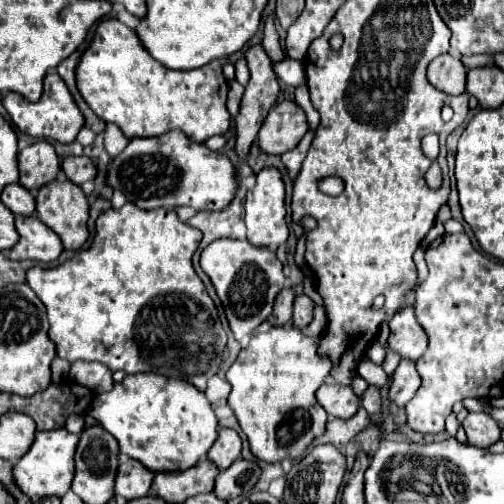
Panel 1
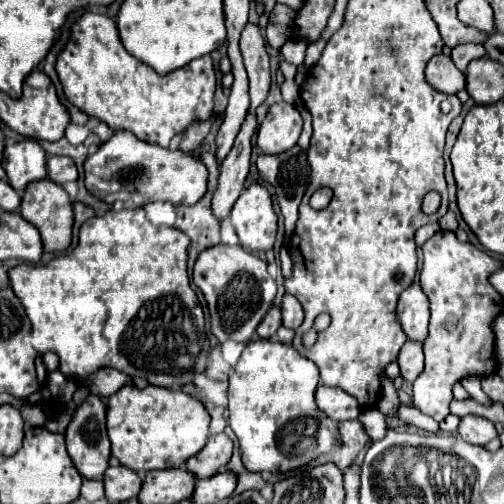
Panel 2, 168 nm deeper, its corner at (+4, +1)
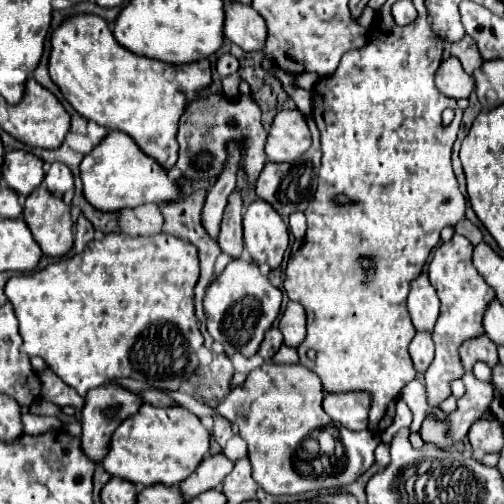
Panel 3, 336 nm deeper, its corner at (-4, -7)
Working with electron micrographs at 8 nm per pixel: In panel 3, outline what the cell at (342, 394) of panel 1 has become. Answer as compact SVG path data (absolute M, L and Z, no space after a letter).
M352 390L324 396L324 410L332 420L338 420L348 430L368 428L368 410L372 396L366 390Z

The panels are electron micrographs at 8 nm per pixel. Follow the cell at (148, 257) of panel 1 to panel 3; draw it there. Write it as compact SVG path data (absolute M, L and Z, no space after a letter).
M118 232L106 234L102 240L92 240L88 242L88 246L84 248L82 254L70 256L70 258L62 258L58 262L48 264L46 268L42 268L40 272L30 272L30 274L20 274L20 276L12 276L6 282L4 294L10 300L14 314L20 322L20 336L24 340L22 344L22 352L32 356L40 356L50 370L62 378L64 384L68 384L70 388L74 388L80 396L86 396L88 390L98 388L108 384L110 380L116 378L134 378L134 380L142 380L148 382L156 388L166 388L166 390L178 390L182 382L186 382L198 368L198 348L204 344L204 338L196 326L196 316L194 316L194 286L198 280L198 256L196 256L196 248L190 242L184 242L176 236L170 234L156 234L156 236L122 236Z

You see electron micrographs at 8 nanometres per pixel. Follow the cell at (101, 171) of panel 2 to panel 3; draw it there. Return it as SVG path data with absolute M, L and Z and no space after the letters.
M110 130L80 162L80 178L84 184L84 198L98 210L136 208L140 204L156 202L164 204L176 200L178 186L168 178L168 172L160 168L150 156L140 152L136 142L120 130Z

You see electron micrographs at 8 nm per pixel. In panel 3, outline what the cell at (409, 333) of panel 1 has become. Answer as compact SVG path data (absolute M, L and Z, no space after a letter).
M422 272L416 280L412 280L410 296L408 296L408 310L410 310L412 324L416 330L432 332L438 310L440 310L440 300L436 296L436 290L428 282L426 272Z

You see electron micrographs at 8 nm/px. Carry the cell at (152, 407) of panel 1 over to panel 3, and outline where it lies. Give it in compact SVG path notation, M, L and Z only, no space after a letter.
M144 404L138 414L126 418L110 440L110 450L102 458L102 468L110 476L128 480L140 488L152 484L176 486L188 478L194 468L208 454L210 432L200 422L196 414L178 406L178 408L156 408Z

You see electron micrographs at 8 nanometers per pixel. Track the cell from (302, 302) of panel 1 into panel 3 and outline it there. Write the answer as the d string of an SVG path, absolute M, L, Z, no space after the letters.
M288 302L282 318L280 332L284 336L284 344L298 348L306 338L306 312L298 302Z

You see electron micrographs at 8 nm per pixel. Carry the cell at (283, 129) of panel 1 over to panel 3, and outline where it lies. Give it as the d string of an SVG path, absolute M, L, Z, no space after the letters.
M282 110L276 114L266 140L270 162L294 162L310 148L310 144L310 130L300 110Z

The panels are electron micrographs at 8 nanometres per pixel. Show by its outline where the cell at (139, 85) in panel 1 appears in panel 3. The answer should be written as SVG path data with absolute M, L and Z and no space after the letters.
M74 14L50 36L48 72L52 82L72 108L108 130L126 132L142 152L170 170L178 160L176 124L184 104L210 86L210 62L166 64L154 58L136 56L116 44L104 18L96 14Z

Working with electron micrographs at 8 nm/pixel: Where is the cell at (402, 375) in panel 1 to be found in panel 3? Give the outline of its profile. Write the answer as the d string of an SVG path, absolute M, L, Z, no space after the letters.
M416 332L410 342L410 356L418 372L426 372L428 364L434 360L434 342L430 332Z

